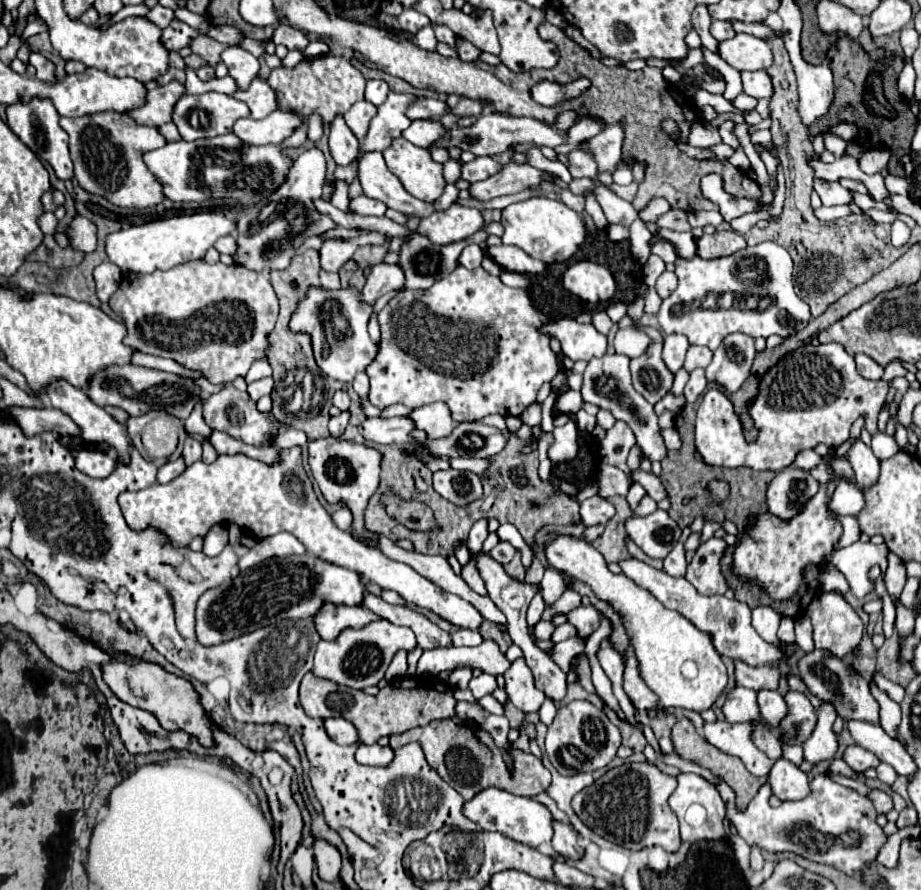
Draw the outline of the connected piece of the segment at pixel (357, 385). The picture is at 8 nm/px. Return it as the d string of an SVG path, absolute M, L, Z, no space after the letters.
M365 371L356 375L352 383L352 387L360 397L367 396L369 394L370 382L369 377Z

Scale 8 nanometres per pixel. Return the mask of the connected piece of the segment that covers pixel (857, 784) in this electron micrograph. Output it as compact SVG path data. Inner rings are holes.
M826 771L826 774L834 782L852 788L860 795L866 796L870 790L870 788L864 783L863 780L852 780L840 775L831 774L829 771Z

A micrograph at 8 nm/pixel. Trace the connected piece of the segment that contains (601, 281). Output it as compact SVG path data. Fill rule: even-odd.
M575 262L563 272L563 286L587 302L609 302L615 294L613 274L597 262Z

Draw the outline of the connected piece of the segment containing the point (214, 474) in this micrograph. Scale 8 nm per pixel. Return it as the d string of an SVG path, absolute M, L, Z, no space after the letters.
M297 446L283 450L277 466L267 466L243 454L221 454L213 464L195 462L179 478L167 484L153 484L139 492L123 492L119 496L119 506L133 530L155 526L163 530L175 546L189 546L195 536L205 536L213 524L227 526L229 522L235 522L237 526L247 528L255 540L285 530L297 536L307 552L325 562L355 570L367 580L379 584L383 590L395 590L405 598L407 604L427 608L459 628L477 630L483 622L483 616L475 610L475 606L463 598L441 590L411 566L389 560L377 548L369 548L367 544L349 536L349 532L339 530L319 504L313 484L301 466L301 450Z

